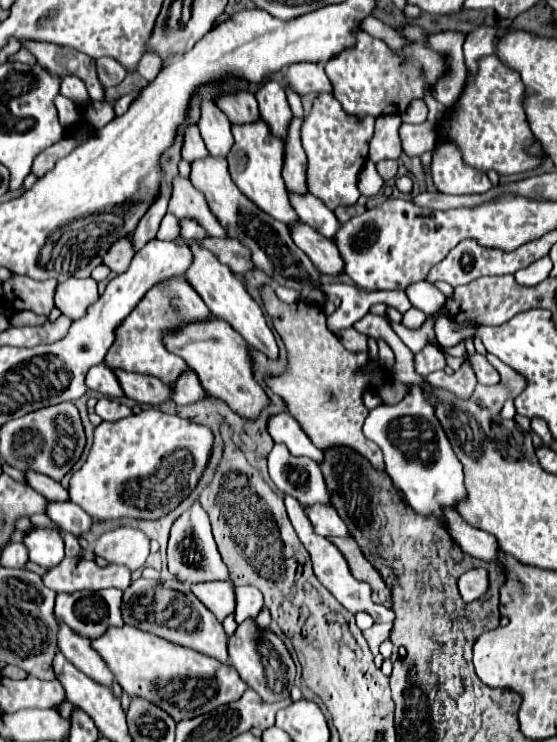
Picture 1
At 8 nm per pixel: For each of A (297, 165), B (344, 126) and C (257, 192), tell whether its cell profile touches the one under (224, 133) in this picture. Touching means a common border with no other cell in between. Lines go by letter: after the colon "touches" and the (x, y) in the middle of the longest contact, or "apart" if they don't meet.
A: apart
B: apart
C: touches (233, 140)

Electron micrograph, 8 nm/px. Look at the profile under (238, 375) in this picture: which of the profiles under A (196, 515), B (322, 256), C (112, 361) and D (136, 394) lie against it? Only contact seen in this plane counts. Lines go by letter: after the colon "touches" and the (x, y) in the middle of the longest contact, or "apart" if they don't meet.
A: apart
B: apart
C: touches (178, 331)
D: apart

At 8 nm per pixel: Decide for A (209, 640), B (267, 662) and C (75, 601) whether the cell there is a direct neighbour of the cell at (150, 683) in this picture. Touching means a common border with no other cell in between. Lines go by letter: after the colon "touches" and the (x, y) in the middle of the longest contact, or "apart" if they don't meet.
A: touches (176, 643)
B: touches (238, 674)
C: touches (107, 629)

